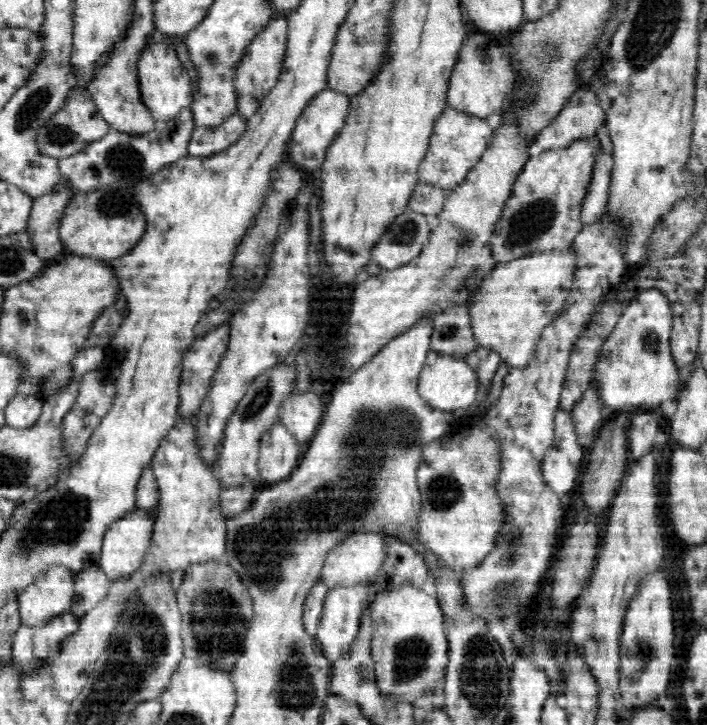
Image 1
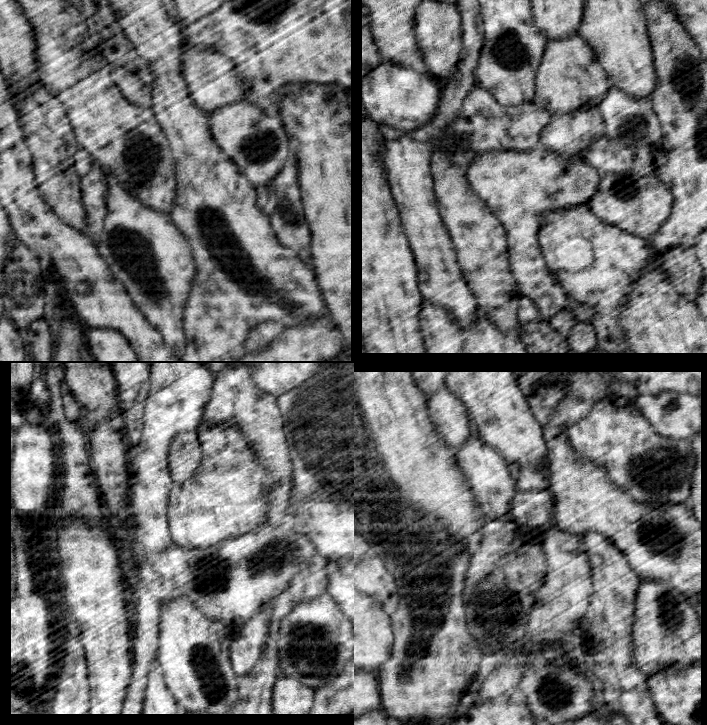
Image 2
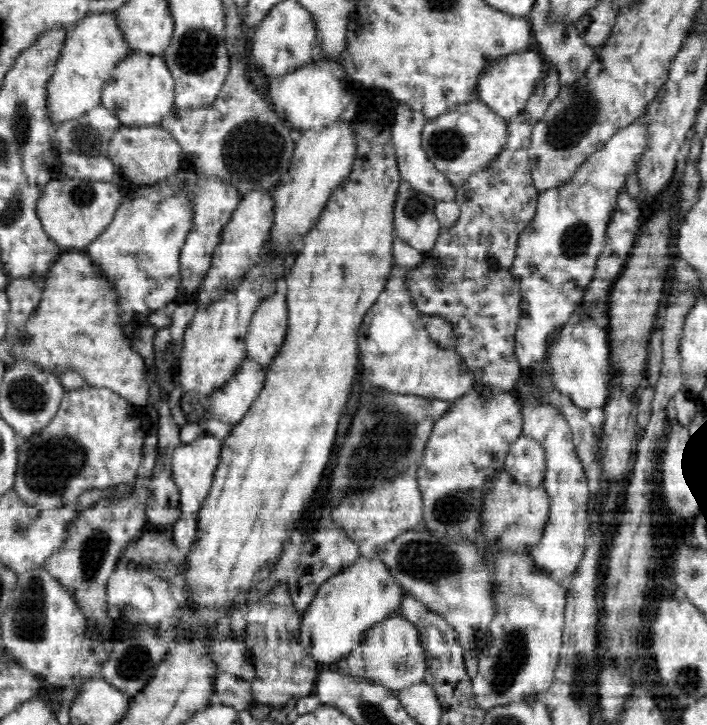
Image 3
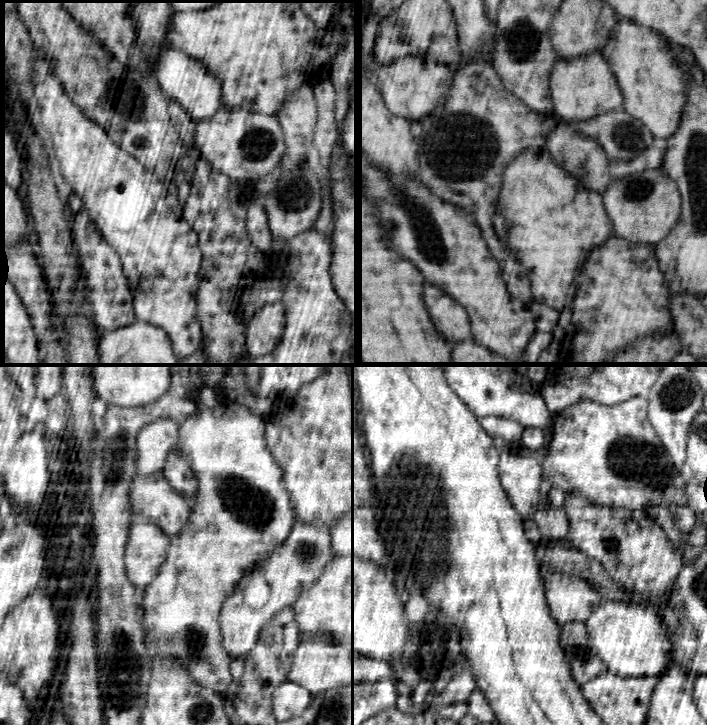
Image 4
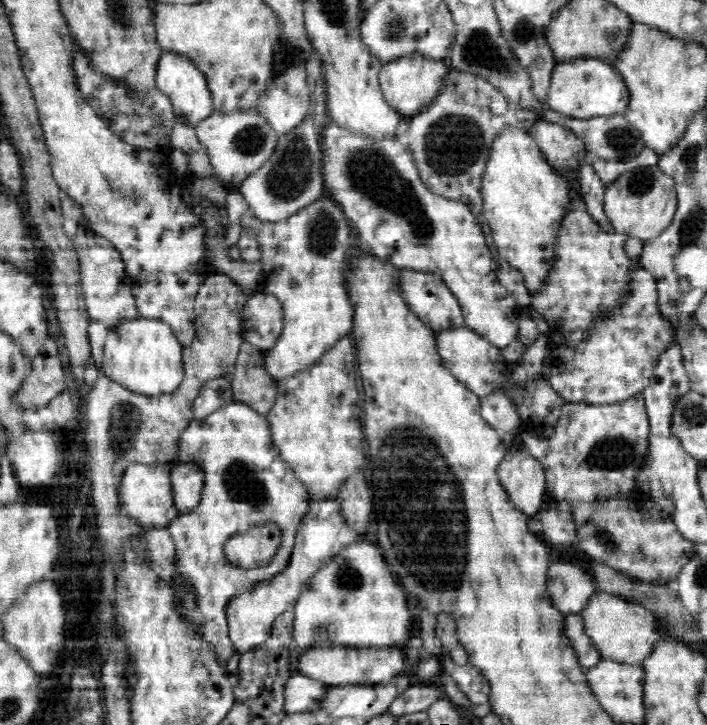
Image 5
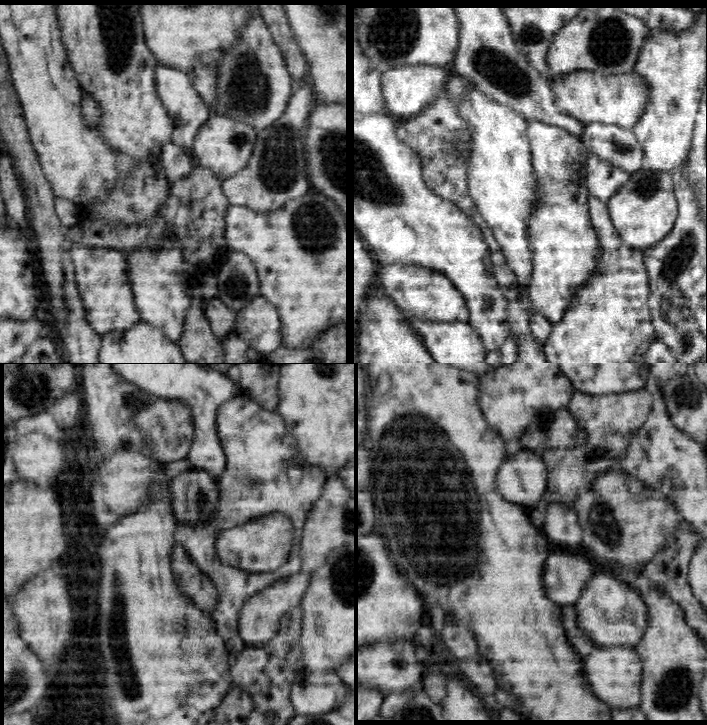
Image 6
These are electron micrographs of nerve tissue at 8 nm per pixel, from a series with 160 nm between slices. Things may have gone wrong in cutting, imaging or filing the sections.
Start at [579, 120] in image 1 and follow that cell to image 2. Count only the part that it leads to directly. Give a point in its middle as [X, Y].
[135, 90]

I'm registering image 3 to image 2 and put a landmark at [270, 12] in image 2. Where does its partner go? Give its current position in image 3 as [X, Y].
[433, 14]

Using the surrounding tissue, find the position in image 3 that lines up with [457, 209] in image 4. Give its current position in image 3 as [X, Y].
[257, 210]

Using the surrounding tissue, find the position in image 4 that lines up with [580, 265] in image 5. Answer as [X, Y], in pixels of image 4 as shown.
[588, 264]

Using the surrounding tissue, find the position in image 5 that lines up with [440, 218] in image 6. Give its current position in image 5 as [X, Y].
[442, 210]

